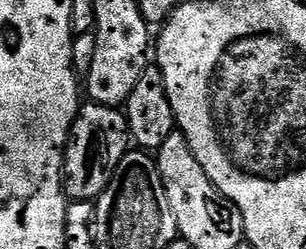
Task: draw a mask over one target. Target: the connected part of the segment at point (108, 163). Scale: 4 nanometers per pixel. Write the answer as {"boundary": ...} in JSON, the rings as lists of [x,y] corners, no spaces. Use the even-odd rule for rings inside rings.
{"boundary":[[[95,103],[81,104],[68,133],[68,146],[64,149],[64,195],[69,202],[91,201],[106,191],[118,163],[130,152],[128,119],[119,108]]]}

